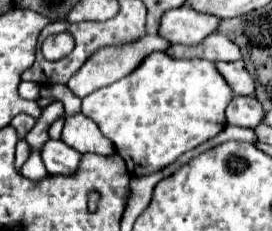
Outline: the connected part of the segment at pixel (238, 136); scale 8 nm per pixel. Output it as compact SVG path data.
M226 125L222 133L218 133L214 139L210 139L208 143L204 143L202 147L204 147L204 151L206 151L206 149L210 149L210 147L214 147L214 145L224 143L224 141L250 141L250 143L252 143L254 139L256 139L256 135L254 135L254 131L252 131L252 129Z

